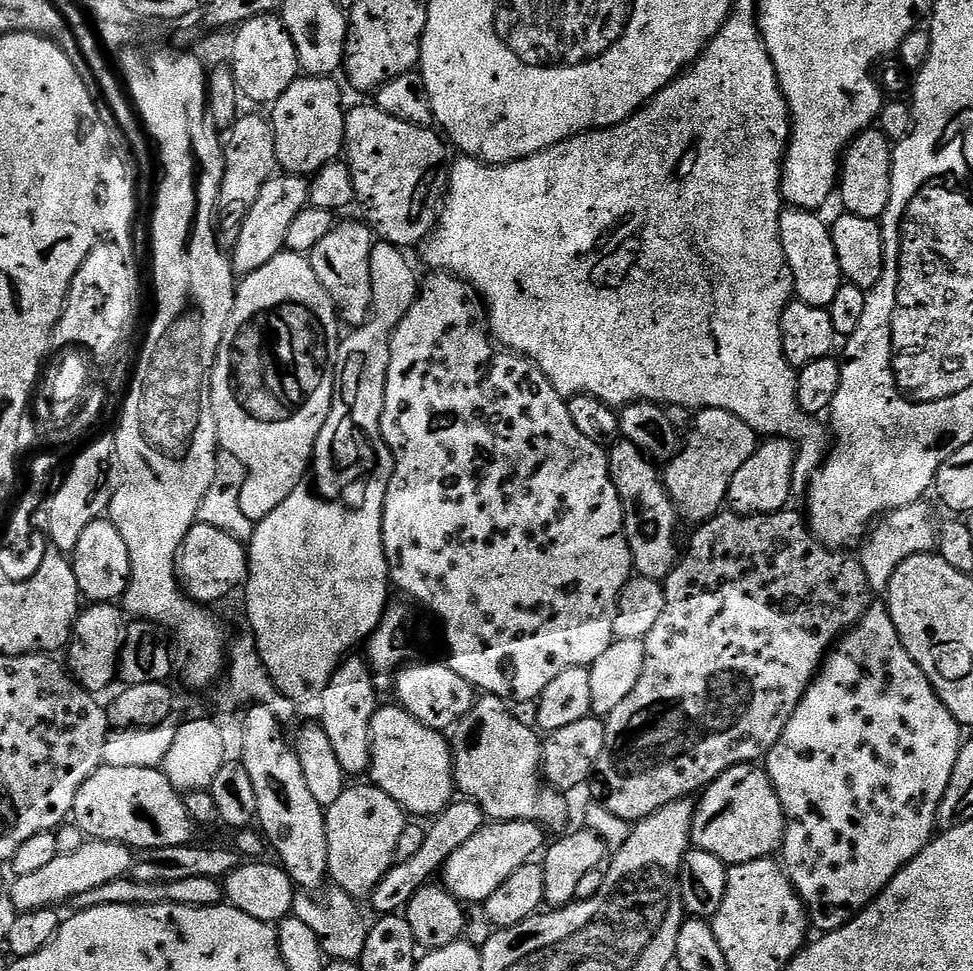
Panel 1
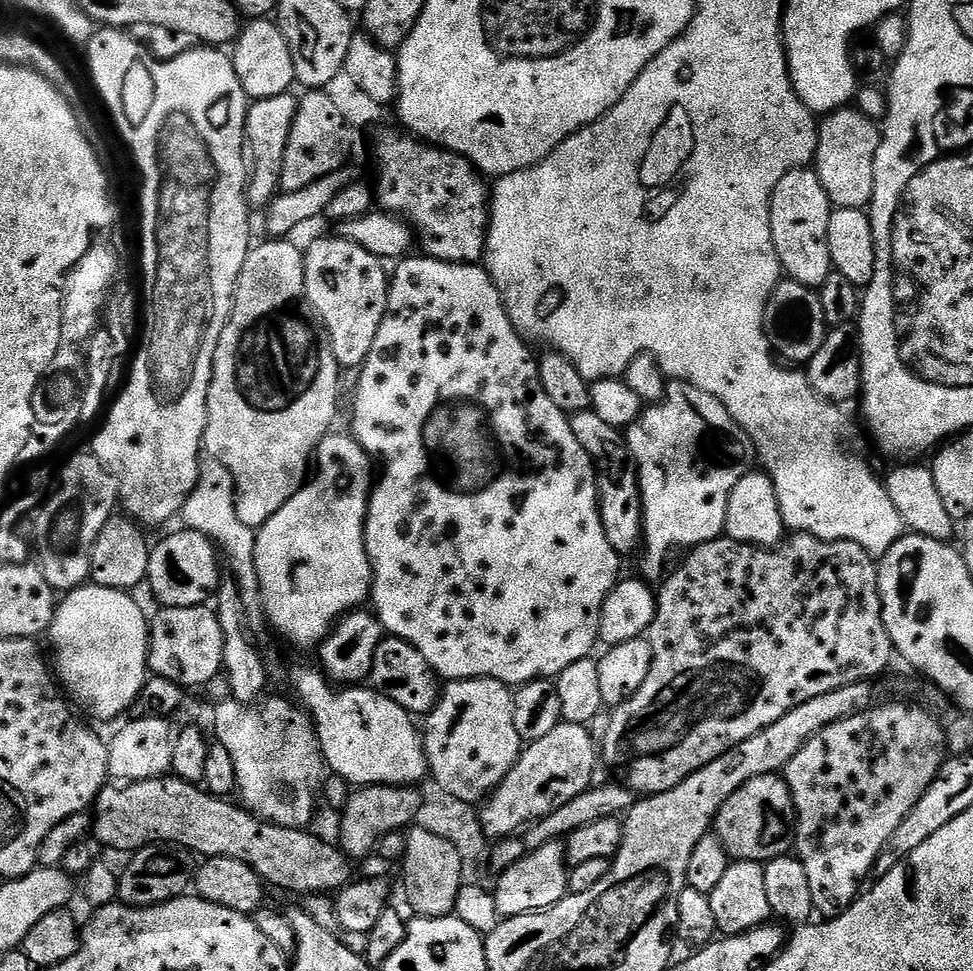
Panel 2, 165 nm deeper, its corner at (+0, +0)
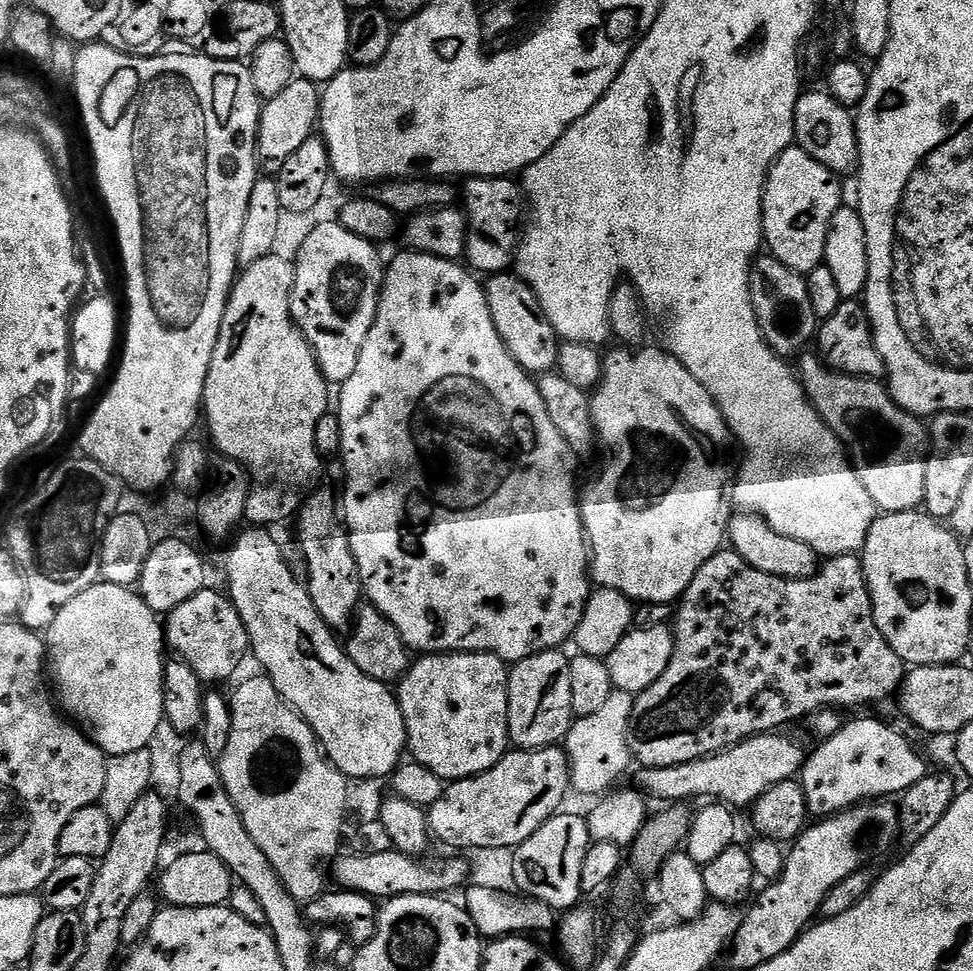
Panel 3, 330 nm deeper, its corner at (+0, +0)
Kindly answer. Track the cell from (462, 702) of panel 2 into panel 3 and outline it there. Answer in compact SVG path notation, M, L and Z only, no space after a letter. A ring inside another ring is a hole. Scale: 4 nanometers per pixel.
M489 652L424 654L398 681L398 699L408 735L407 751L415 763L426 766L445 782L465 780L490 770L509 751L509 665Z

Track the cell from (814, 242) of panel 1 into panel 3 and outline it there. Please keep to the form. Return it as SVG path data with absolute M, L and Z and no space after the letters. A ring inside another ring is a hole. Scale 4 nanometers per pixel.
M799 146L786 149L772 164L768 172L768 180L764 183L764 244L767 251L782 266L790 266L790 270L807 274L824 264L826 238L832 225L832 219L837 210L842 207L840 200L844 192L840 189L837 173L831 172L822 162L810 158L806 150Z

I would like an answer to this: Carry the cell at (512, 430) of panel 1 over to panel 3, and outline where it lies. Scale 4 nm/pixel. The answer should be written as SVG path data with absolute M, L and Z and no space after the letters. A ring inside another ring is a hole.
M411 250L401 251L401 256L396 256L387 265L384 273L384 286L380 290L380 305L378 314L374 318L374 326L370 326L370 334L366 334L366 342L362 342L362 354L358 354L358 367L354 374L346 378L346 382L339 385L340 392L340 452L344 455L344 472L348 475L348 481L344 484L344 496L342 492L342 520L348 530L348 541L350 550L358 562L358 574L360 575L360 587L367 603L383 614L388 621L402 634L404 643L409 649L420 654L451 654L453 652L489 652L499 660L515 662L525 660L527 656L533 656L536 652L550 652L559 649L573 639L576 635L576 627L586 610L588 597L594 591L593 581L590 579L590 549L588 537L584 534L584 523L580 517L580 501L578 499L578 488L576 492L576 464L578 458L570 450L566 438L558 434L558 426L546 414L546 402L542 402L542 394L537 381L529 373L514 362L514 358L506 350L498 330L494 326L494 318L488 305L488 294L483 283L480 284L475 275L463 263L454 260L443 260L430 254L422 254Z

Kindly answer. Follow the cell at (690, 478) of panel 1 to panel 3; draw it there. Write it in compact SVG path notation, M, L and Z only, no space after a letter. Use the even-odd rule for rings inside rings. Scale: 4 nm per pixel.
M645 346L639 350L607 353L603 357L603 376L591 393L590 399L592 421L596 427L598 444L601 449L605 448L608 451L608 457L605 458L604 465L601 466L600 473L596 476L596 481L585 492L583 489L579 501L580 517L584 523L584 534L588 537L590 549L591 579L599 587L618 590L633 602L641 600L644 604L669 604L672 606L683 596L690 586L690 582L694 582L694 574L698 574L698 570L702 570L704 563L715 552L721 551L722 545L725 543L730 519L726 493L729 491L730 481L734 476L734 468L731 468L732 460L728 457L732 448L728 443L733 443L734 433L716 405L716 398L708 393L706 386L702 386L702 382L698 382L698 378L694 378L694 374L690 374L690 370L686 370L686 366L682 362L678 362L678 358L673 356L671 351L661 348Z

